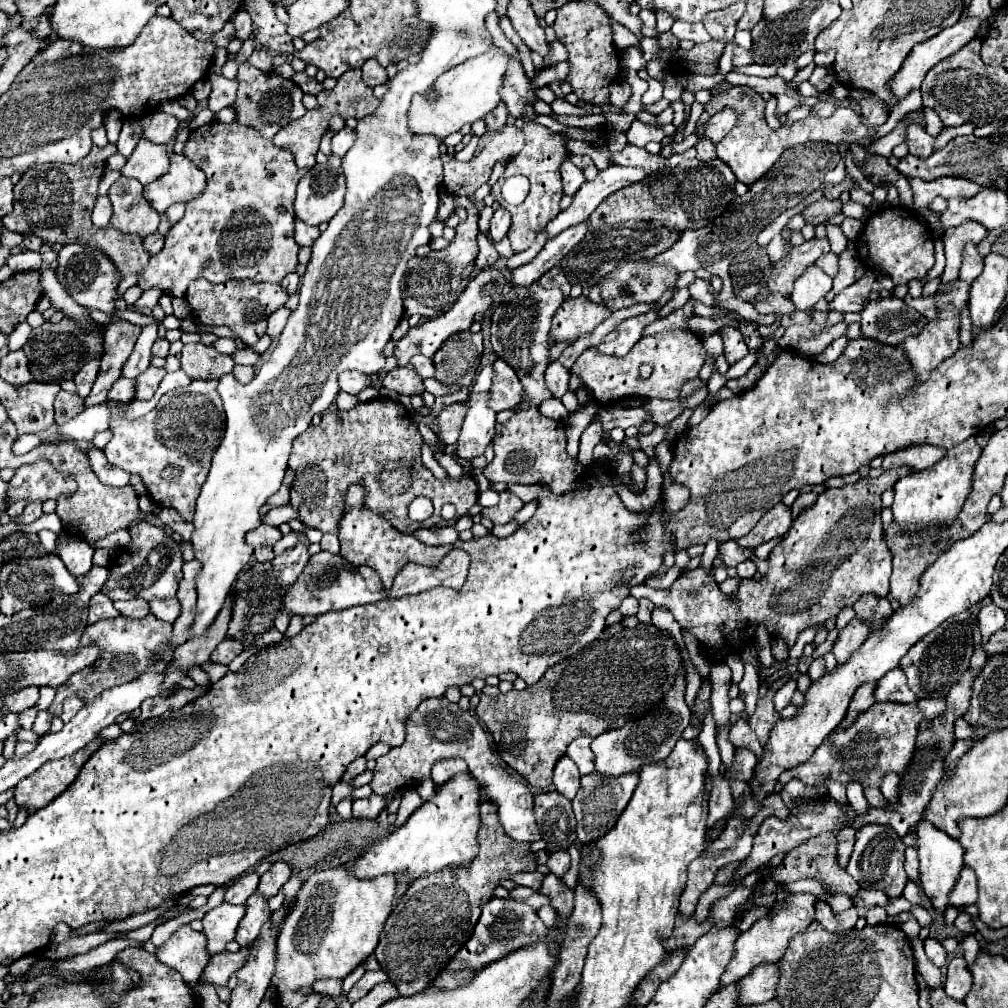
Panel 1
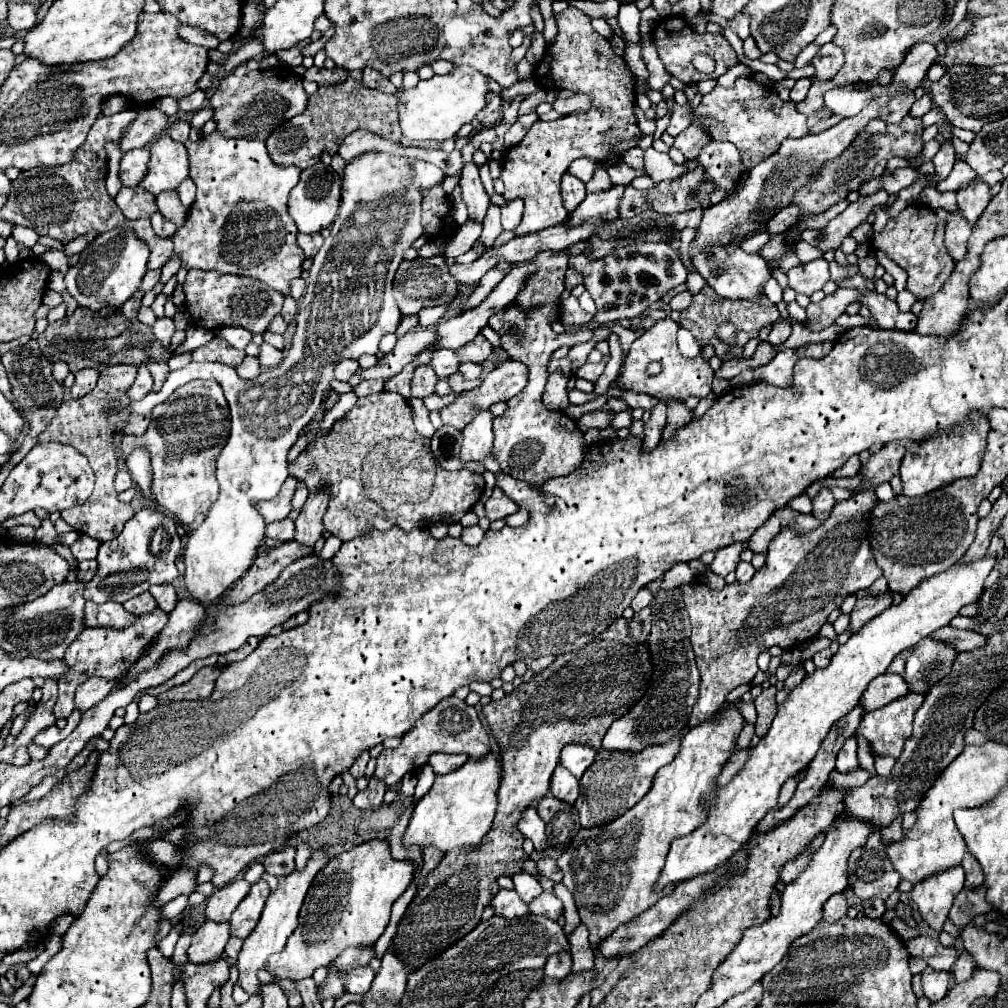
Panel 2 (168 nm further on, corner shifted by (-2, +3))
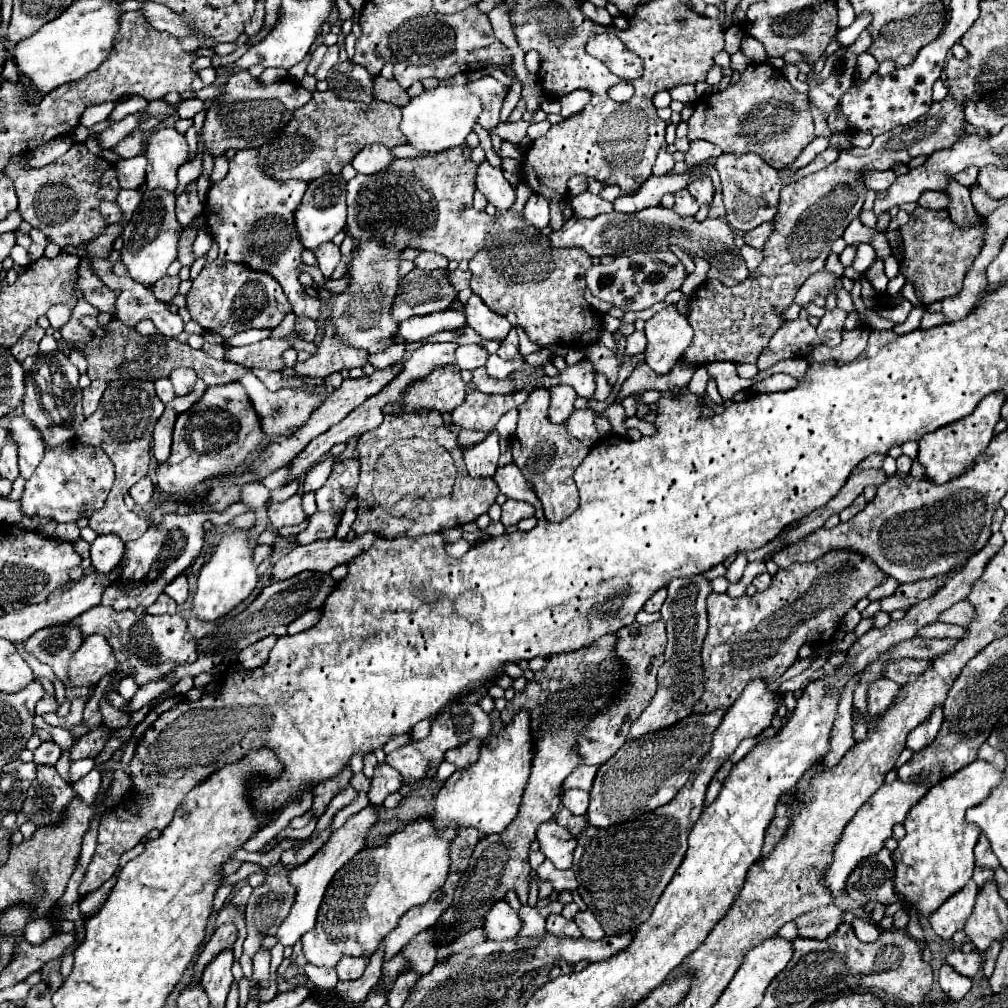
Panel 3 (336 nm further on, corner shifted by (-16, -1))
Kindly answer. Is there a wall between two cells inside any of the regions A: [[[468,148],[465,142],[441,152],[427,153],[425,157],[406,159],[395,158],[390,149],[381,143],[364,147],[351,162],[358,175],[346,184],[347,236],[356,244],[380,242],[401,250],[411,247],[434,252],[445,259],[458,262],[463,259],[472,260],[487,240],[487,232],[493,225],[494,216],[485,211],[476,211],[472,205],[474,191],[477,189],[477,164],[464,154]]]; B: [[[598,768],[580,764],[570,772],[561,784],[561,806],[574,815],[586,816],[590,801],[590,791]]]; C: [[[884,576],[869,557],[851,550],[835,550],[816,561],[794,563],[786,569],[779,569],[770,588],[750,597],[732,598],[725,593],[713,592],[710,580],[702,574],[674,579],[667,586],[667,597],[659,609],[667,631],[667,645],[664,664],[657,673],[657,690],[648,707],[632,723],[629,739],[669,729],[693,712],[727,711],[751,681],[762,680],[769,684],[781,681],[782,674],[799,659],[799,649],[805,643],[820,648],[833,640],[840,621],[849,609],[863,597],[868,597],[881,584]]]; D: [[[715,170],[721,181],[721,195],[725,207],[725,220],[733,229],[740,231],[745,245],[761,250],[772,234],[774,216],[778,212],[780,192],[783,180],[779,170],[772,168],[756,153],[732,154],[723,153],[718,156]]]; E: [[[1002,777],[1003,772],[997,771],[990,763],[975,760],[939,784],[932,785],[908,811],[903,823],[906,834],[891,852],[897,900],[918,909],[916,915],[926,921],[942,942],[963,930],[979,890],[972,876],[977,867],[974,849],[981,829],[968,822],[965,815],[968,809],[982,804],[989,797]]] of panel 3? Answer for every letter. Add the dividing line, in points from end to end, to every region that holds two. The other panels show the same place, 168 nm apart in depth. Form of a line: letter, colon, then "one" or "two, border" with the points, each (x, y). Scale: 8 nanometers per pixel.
A: two, border (394, 157), (385, 168), (375, 173), (358, 174)
B: two, border (588, 792), (582, 788), (569, 788), (561, 794)
C: two, border (713, 592), (706, 600), (708, 626), (700, 649), (703, 691), (692, 706), (693, 711)
D: two, border (772, 222), (763, 222), (744, 233)
E: two, border (971, 880), (947, 899), (924, 919)

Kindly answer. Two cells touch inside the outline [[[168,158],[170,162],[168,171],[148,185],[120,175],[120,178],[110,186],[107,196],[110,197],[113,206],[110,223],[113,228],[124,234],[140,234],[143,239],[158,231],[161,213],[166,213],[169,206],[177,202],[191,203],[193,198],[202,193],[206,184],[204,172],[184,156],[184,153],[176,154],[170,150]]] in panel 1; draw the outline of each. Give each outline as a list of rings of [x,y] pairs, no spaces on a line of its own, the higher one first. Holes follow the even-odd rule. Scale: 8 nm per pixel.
[[[170,150],[168,158],[168,171],[154,182],[143,185],[144,199],[158,213],[166,213],[167,208],[177,202],[191,203],[202,193],[206,184],[204,172],[184,153],[176,154]]]
[[[120,175],[110,186],[107,196],[113,206],[110,223],[113,228],[124,234],[140,234],[142,239],[158,231],[161,213],[153,210],[144,199],[143,184]]]

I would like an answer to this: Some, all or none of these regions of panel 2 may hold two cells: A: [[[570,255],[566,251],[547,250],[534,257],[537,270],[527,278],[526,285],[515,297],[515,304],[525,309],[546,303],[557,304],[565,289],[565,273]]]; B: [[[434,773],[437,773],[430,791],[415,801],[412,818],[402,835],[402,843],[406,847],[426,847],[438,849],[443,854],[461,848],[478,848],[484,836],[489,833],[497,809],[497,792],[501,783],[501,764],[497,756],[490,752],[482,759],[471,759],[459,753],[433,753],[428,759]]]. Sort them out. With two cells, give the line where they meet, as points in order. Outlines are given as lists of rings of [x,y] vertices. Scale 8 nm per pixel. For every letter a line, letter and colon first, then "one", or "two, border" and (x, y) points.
A: one
B: two, border (469, 758), (454, 770), (437, 774)

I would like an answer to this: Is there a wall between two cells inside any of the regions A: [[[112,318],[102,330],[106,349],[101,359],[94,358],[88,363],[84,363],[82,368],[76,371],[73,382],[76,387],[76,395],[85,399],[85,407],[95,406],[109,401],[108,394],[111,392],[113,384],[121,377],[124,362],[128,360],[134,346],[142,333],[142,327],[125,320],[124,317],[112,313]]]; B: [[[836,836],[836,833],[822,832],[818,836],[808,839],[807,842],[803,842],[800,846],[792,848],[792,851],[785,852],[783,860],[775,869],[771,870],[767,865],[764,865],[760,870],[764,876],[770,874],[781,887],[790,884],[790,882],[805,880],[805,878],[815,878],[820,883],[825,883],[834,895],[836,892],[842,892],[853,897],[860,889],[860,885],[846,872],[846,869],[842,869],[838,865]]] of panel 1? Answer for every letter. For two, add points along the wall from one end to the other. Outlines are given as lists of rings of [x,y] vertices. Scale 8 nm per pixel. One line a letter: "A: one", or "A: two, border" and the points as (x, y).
A: two, border (101, 359), (97, 375), (86, 398)
B: one

